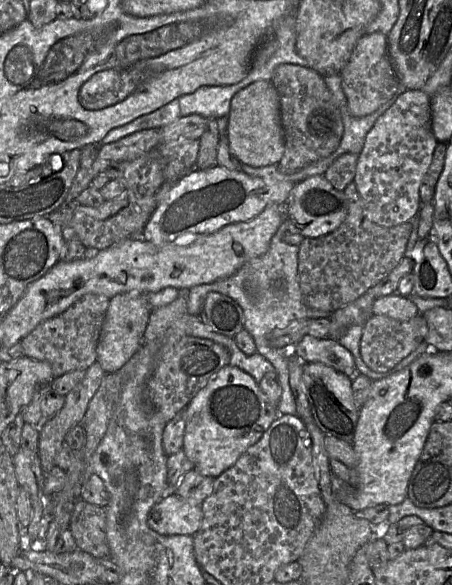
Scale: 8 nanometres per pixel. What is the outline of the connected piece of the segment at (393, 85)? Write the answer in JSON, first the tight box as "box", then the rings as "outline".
{"box":[340,32,400,117],"outline":[[[374,32],[362,36],[340,76],[349,112],[354,117],[367,116],[389,101],[400,83],[388,54],[387,35]]]}

